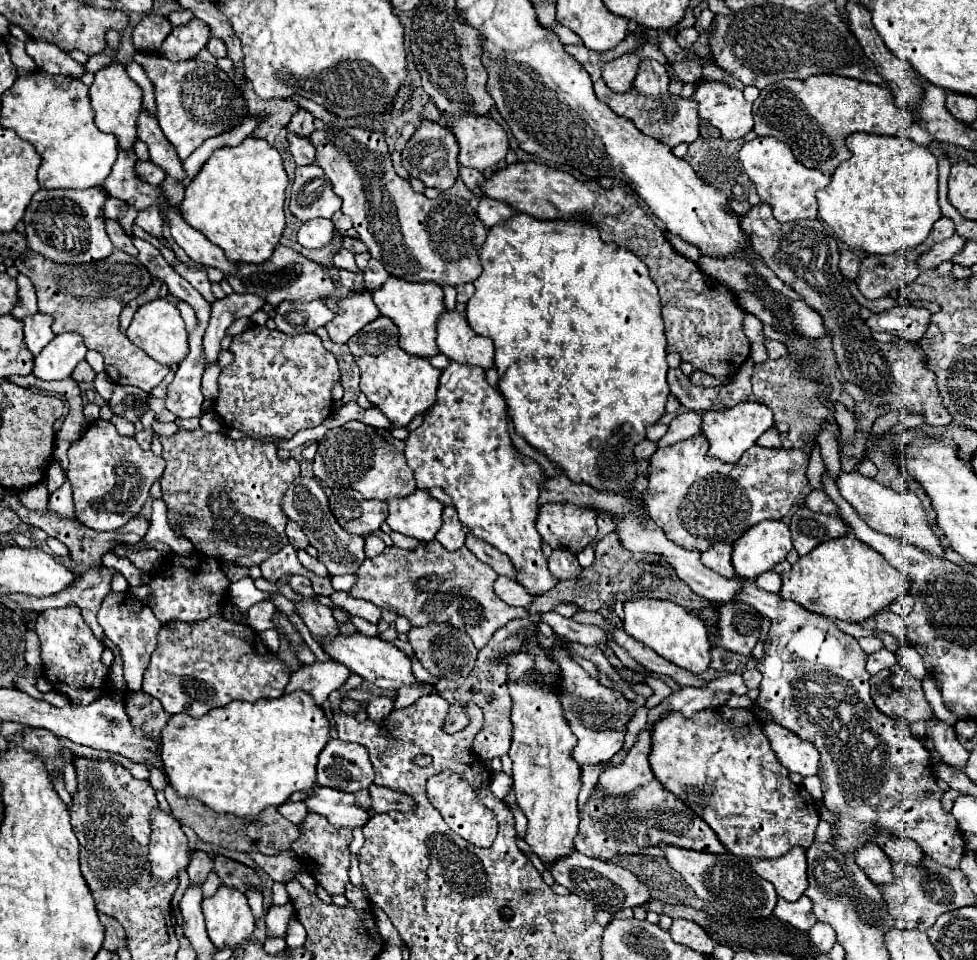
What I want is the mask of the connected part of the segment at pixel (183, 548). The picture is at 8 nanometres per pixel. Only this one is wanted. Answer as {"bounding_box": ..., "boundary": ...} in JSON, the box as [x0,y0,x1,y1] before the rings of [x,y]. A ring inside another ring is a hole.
{"bounding_box":[144,498,192,554],"boundary":[[[154,498],[152,502],[152,526],[146,532],[144,542],[164,542],[168,544],[176,554],[184,554],[188,550],[192,550],[192,544],[186,540],[178,540],[176,534],[172,532],[170,524],[168,524],[168,508],[164,504],[162,498]]]}

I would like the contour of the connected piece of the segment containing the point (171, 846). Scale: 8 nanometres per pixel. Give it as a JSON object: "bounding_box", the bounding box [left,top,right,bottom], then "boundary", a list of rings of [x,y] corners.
{"bounding_box":[150,810,190,884],"boundary":[[[156,810],[152,814],[150,834],[150,878],[168,884],[186,870],[190,860],[188,836],[182,832],[180,822],[174,816]]]}

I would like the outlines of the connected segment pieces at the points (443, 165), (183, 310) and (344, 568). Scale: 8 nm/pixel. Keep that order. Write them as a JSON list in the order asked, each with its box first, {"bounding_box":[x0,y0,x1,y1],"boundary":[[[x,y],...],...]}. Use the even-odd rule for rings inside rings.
[{"bounding_box":[402,120,458,190],"boundary":[[[422,120],[420,128],[414,132],[414,136],[408,140],[404,152],[402,152],[402,166],[408,170],[412,178],[422,180],[428,188],[438,188],[438,190],[448,190],[454,186],[458,178],[458,142],[454,134],[430,120]]]},{"bounding_box":[178,302,196,332],"boundary":[[[180,302],[180,304],[178,304],[178,310],[180,310],[180,314],[182,314],[184,322],[186,322],[186,330],[192,332],[192,330],[196,328],[196,312],[194,312],[192,306],[188,306],[186,302]]]},{"bounding_box":[282,478,364,574],"boundary":[[[296,478],[296,482],[288,488],[282,504],[286,516],[294,520],[296,524],[302,526],[304,534],[308,536],[310,544],[318,550],[318,560],[328,568],[328,572],[334,574],[352,574],[358,570],[358,566],[364,562],[364,538],[354,536],[346,532],[336,518],[332,516],[328,508],[328,498],[320,486],[318,480],[314,478]]]}]

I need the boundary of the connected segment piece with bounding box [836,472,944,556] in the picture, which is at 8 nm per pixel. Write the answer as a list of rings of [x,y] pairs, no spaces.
[[[840,472],[838,480],[836,480],[840,494],[856,508],[856,512],[860,514],[860,518],[864,518],[864,522],[882,532],[882,534],[890,534],[900,538],[906,544],[916,544],[918,548],[922,548],[928,554],[934,556],[942,556],[944,554],[944,546],[940,544],[940,538],[930,530],[926,514],[922,510],[922,504],[918,500],[918,496],[914,496],[912,492],[896,492],[892,488],[882,486],[880,482],[866,478],[858,472]]]

